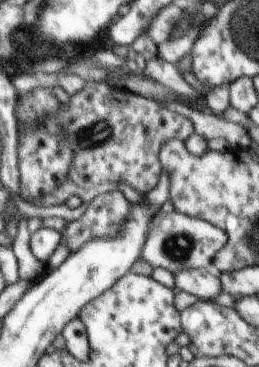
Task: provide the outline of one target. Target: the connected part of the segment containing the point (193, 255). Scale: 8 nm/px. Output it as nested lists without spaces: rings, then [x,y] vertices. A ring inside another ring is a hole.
[[[175,210],[172,213],[159,212],[150,223],[141,258],[152,268],[163,268],[171,273],[182,269],[207,269],[212,264],[214,255],[224,248],[226,241],[226,233],[208,221],[177,213]]]

